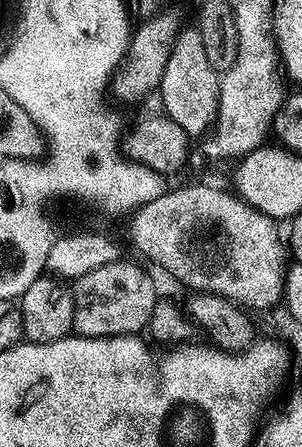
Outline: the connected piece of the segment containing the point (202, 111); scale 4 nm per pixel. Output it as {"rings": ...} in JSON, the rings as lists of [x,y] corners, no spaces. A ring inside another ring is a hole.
{"rings":[[[194,26],[185,27],[174,42],[170,50],[170,62],[166,62],[166,70],[162,74],[159,96],[164,103],[163,115],[178,122],[190,138],[203,137],[210,126],[215,125],[216,112],[220,108],[220,76],[206,59],[200,32]]]}

